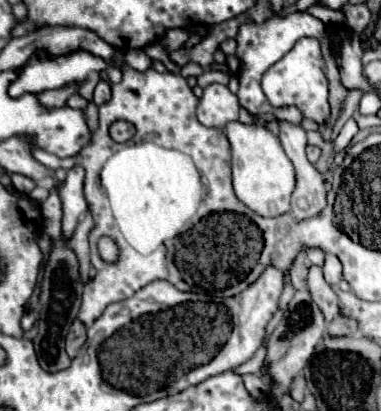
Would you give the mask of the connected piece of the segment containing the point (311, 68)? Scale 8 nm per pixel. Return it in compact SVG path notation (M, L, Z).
M299 39L293 45L293 51L285 53L273 67L269 67L269 71L265 71L261 87L273 107L295 105L303 117L313 119L319 125L325 125L329 121L329 81L325 75L325 61L321 55L319 39Z

